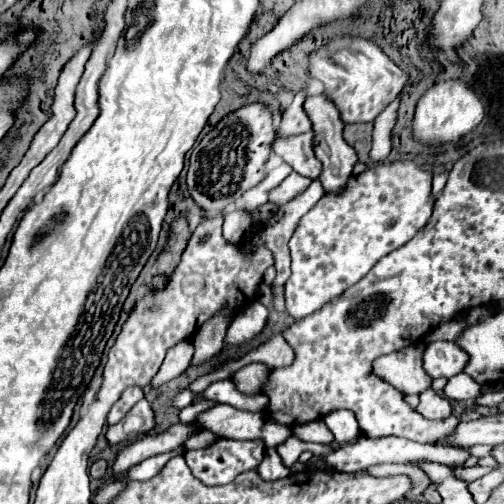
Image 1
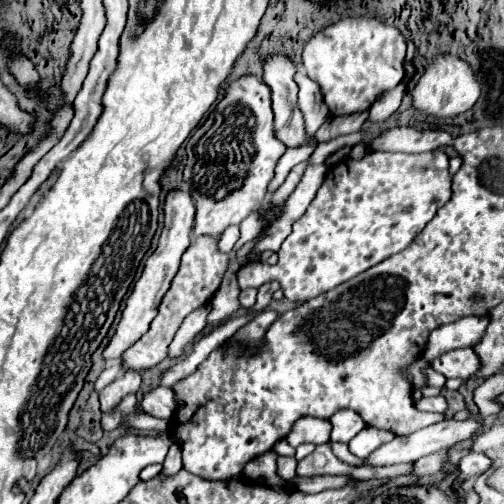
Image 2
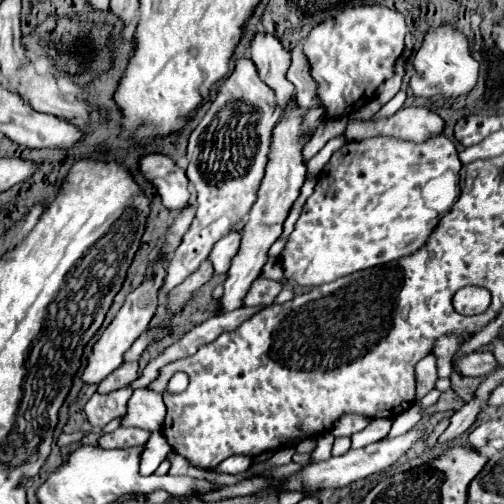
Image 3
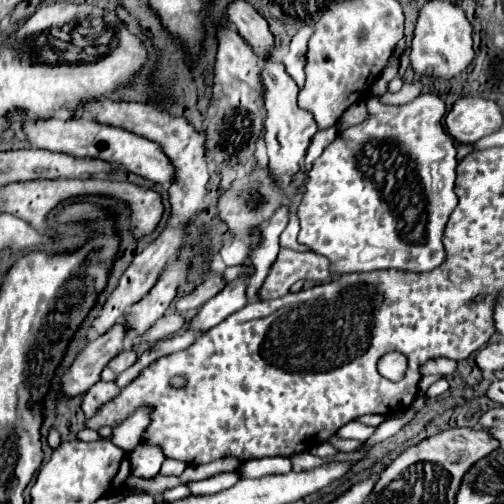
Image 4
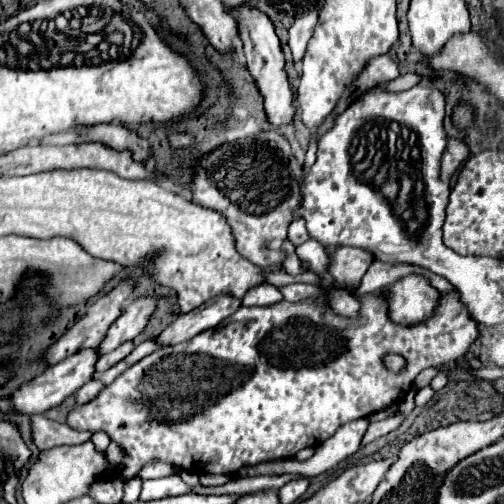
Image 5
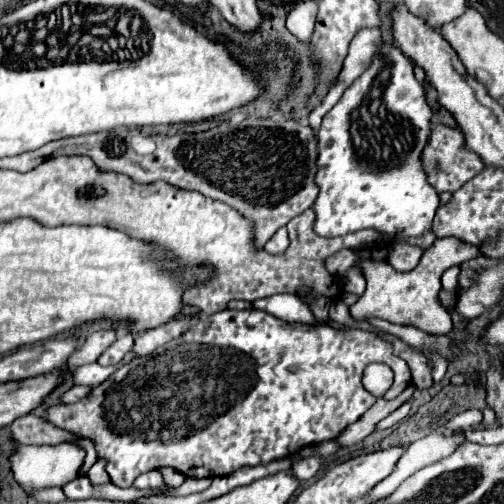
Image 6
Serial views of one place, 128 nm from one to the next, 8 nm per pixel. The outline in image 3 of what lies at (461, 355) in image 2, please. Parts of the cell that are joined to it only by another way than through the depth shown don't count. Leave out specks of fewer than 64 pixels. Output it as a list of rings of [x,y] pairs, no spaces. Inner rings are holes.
[[[472,352],[454,364],[462,376],[486,376],[496,370],[496,366],[498,362],[492,352]]]

